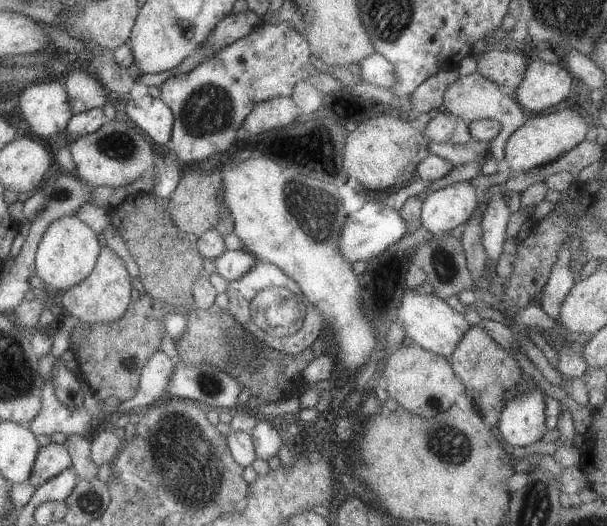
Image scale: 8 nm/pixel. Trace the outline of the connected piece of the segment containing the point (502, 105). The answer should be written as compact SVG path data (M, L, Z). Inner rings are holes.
M479 72L459 76L450 83L442 97L442 104L451 115L461 118L466 124L471 120L492 119L501 124L499 133L489 143L489 154L495 160L504 158L504 147L508 137L521 127L529 114L522 109L511 92L485 79Z

